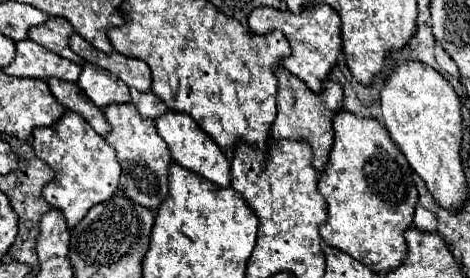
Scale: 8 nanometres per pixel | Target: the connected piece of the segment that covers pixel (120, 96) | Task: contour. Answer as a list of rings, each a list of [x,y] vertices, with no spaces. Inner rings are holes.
[[[89,62],[83,66],[83,72],[81,72],[77,84],[99,108],[131,102],[127,84],[123,84],[117,76],[113,76],[113,74],[105,72],[103,68],[97,68],[95,64],[89,64]]]

